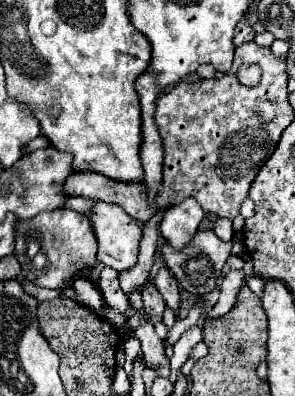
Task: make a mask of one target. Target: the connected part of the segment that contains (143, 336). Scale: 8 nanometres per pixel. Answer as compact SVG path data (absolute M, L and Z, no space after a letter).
M143 323L133 331L133 335L141 341L143 349L143 359L149 369L153 369L159 375L169 375L169 359L165 355L165 345L163 341L155 335L153 323Z

